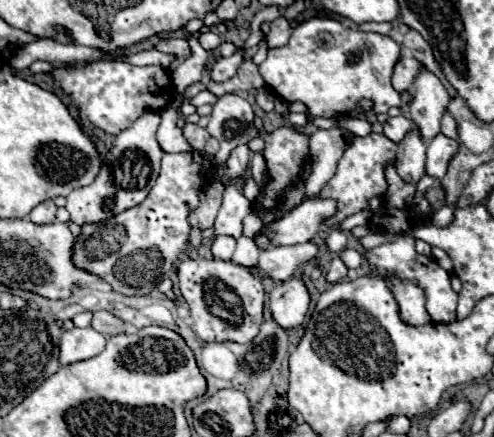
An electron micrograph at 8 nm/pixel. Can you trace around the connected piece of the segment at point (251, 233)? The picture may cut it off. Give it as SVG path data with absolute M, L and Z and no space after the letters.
M250 213L243 220L243 236L254 238L263 226L262 221L257 218L253 213Z

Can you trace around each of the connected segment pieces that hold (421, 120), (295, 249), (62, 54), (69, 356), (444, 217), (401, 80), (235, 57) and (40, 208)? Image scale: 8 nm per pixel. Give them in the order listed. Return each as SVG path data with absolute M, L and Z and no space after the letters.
M422 68L414 80L414 98L410 102L410 116L424 140L440 134L440 118L446 112L450 96L442 82L428 70Z
M304 242L304 244L294 244L294 246L278 246L278 248L268 248L260 252L258 266L276 282L290 280L296 276L296 272L308 264L314 262L320 254L320 248L314 242Z
M36 40L36 42L20 48L14 54L14 58L10 60L10 64L14 68L22 70L22 68L28 68L36 60L46 60L52 66L58 66L58 64L66 64L66 62L94 62L104 56L106 56L106 52L92 50L86 46L66 46L66 44L58 44L54 40Z
M72 328L60 334L60 364L72 364L98 356L104 350L106 338L94 328Z
M442 206L442 208L438 208L438 210L434 212L432 224L439 228L446 227L452 218L454 218L454 208L452 208L452 206Z
M402 56L400 62L394 68L394 76L392 76L392 86L398 92L406 92L412 86L412 80L416 78L416 72L420 72L420 64L414 58L406 58Z
M250 48L250 50L246 50L246 52L236 52L236 54L232 54L230 58L220 58L220 60L214 64L214 68L210 70L212 82L226 82L226 80L230 80L230 78L236 74L242 58L244 58L244 56L250 56L250 58L252 58L254 54L256 54L256 48Z
M46 200L46 202L38 204L30 212L30 220L34 224L52 224L52 222L56 222L56 204L52 200Z

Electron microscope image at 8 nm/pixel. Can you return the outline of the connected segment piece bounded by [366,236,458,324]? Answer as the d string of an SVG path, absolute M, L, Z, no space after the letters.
M400 236L396 242L388 242L388 244L382 244L382 246L376 246L372 250L368 250L366 254L368 262L372 264L372 268L384 276L384 274L390 274L390 276L398 276L402 280L414 280L418 282L424 292L426 292L426 310L428 314L432 316L432 322L440 322L440 324L450 324L456 320L456 304L458 304L458 294L452 290L450 286L450 276L446 270L442 270L438 266L438 262L430 256L422 256L414 250L414 240L408 238L408 236Z

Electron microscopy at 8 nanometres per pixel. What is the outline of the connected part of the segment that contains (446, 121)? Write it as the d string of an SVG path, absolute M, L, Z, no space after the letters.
M446 112L444 118L442 118L442 134L456 140L456 120L452 118L450 112Z

